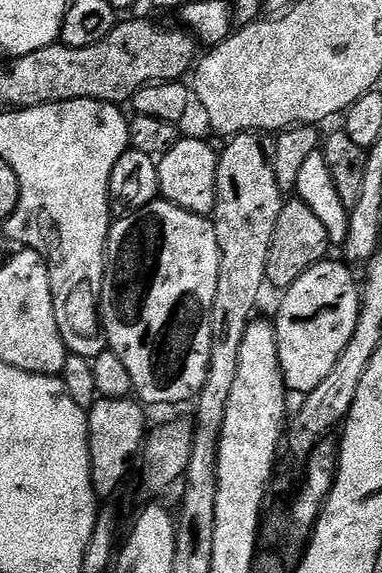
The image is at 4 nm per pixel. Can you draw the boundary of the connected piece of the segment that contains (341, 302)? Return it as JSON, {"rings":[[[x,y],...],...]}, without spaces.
{"rings":[[[345,261],[317,262],[296,284],[281,295],[278,318],[273,319],[278,337],[278,359],[287,391],[305,396],[328,376],[328,371],[340,360],[340,352],[356,332],[356,320],[362,307],[359,279],[354,279]]]}

